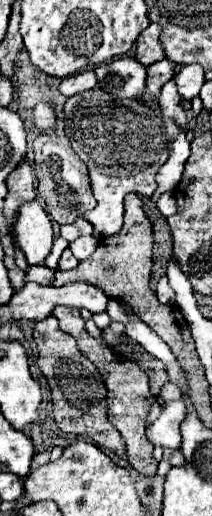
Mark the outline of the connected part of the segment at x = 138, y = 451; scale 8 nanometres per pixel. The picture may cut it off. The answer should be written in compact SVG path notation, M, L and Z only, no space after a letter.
M56 307L54 309L54 315L56 319L60 321L60 329L70 333L76 343L78 343L78 349L96 365L96 369L100 371L104 383L106 383L106 389L108 389L108 417L110 417L110 423L120 431L122 439L126 441L126 457L130 459L130 465L146 475L146 477L154 477L156 475L156 469L158 469L158 461L154 459L152 455L152 449L154 445L148 441L146 433L144 433L144 423L146 423L146 417L150 413L150 407L156 403L156 397L150 393L148 389L148 375L134 363L130 363L124 355L120 355L118 351L114 349L108 349L106 343L94 339L88 335L86 327L84 327L84 319L80 315L78 309L70 309L70 307Z

